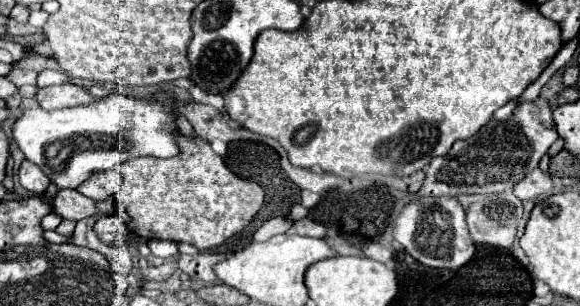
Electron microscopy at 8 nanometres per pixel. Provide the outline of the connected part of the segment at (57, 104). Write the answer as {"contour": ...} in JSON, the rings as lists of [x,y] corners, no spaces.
{"contour":[[[74,83],[38,89],[36,97],[42,109],[64,109],[64,107],[88,105],[94,101],[94,97],[84,87],[74,85]]]}

